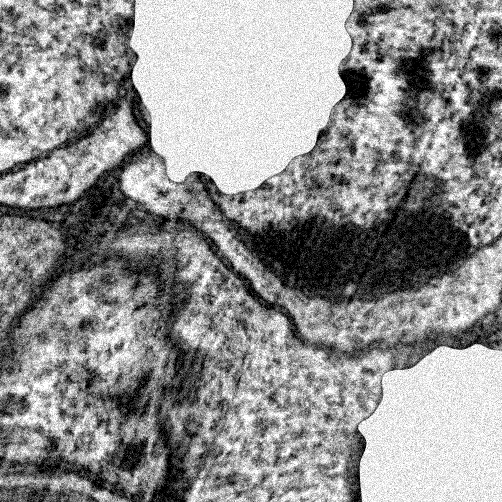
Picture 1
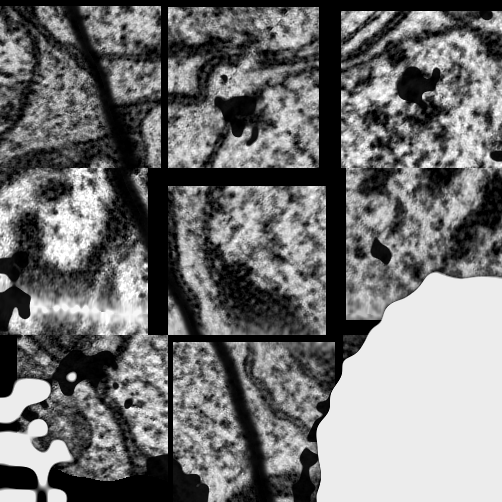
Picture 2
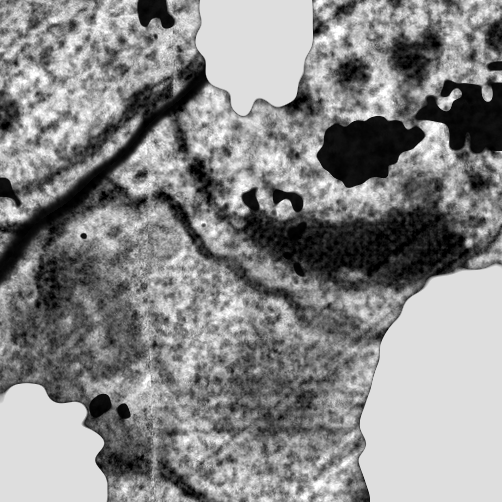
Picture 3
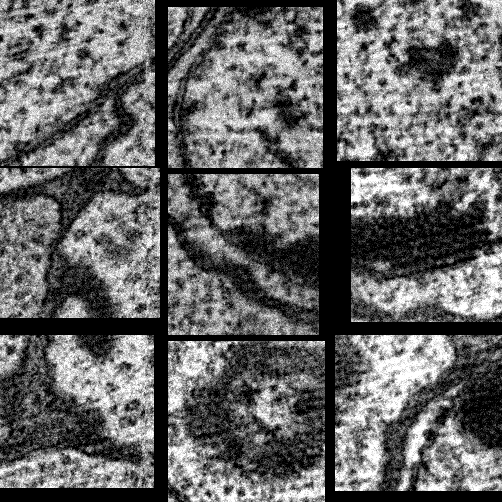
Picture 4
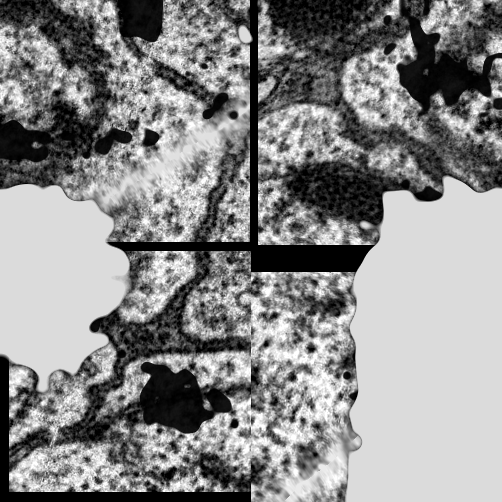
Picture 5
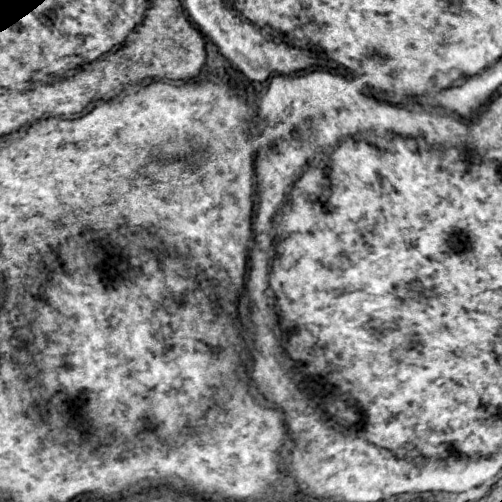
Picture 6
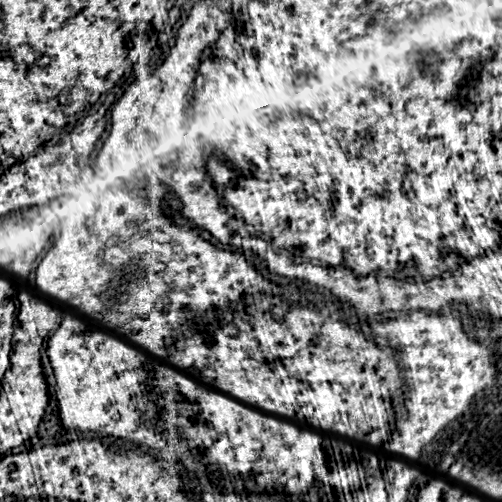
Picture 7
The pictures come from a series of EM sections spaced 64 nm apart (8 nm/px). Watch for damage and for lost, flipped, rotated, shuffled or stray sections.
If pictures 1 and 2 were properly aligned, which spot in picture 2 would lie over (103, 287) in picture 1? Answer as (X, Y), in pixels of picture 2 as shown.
(100, 176)

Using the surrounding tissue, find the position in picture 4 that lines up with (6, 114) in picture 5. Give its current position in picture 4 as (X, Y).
(272, 380)

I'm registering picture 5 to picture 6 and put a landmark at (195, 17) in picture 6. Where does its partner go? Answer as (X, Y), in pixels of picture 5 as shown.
(225, 355)

